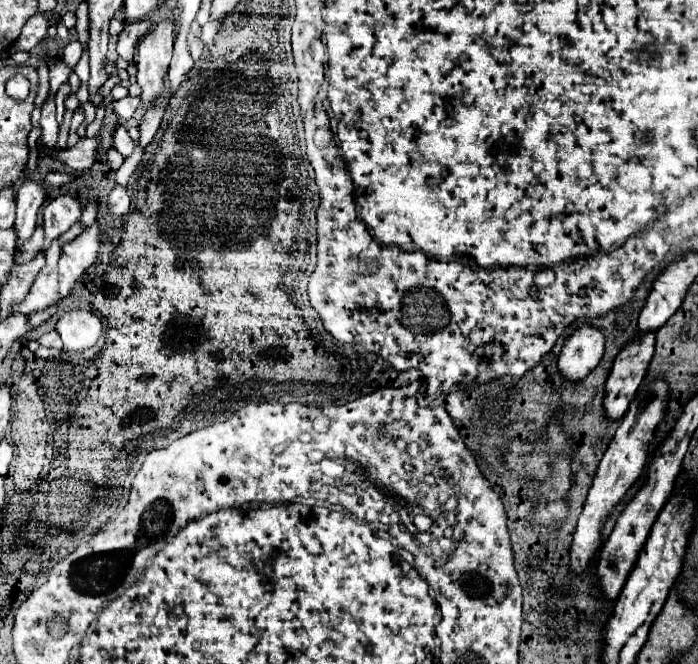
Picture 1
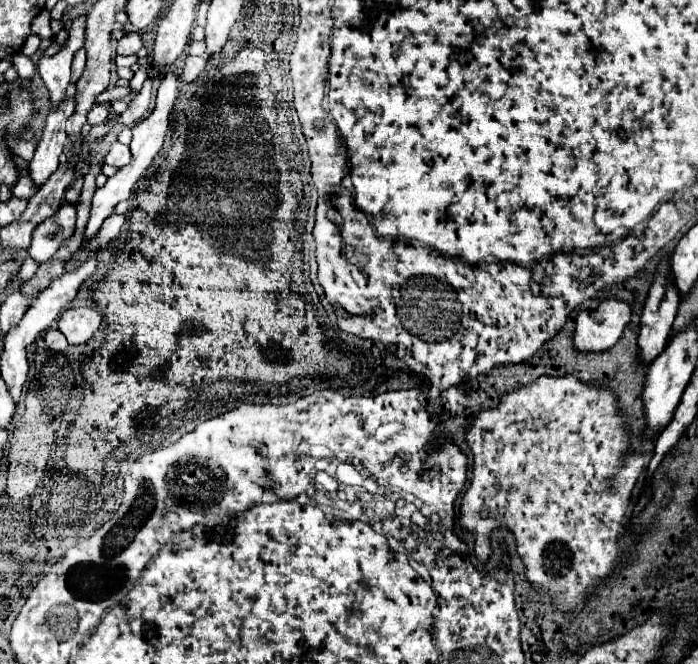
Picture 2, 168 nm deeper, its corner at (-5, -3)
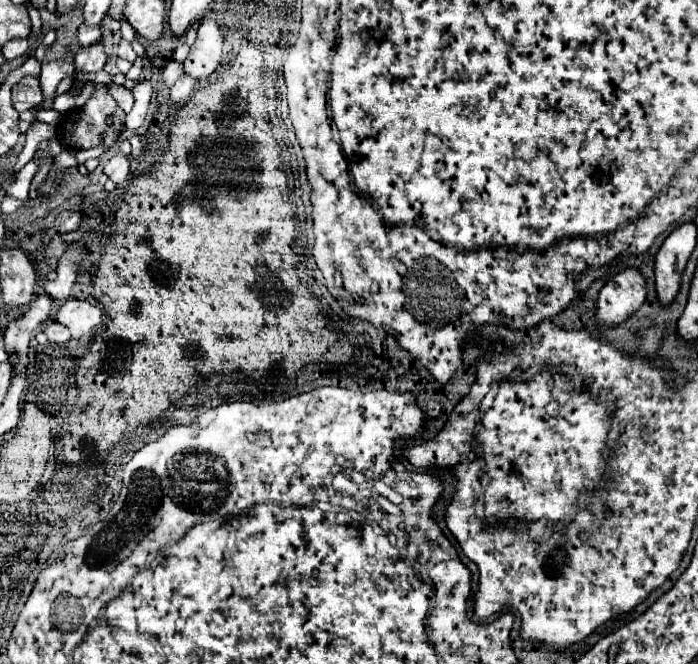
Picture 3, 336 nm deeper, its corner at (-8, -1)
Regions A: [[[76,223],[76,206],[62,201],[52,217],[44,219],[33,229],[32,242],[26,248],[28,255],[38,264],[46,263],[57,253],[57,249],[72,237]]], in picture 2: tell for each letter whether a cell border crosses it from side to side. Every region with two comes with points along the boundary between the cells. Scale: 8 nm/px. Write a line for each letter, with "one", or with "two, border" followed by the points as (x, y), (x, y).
A: one

